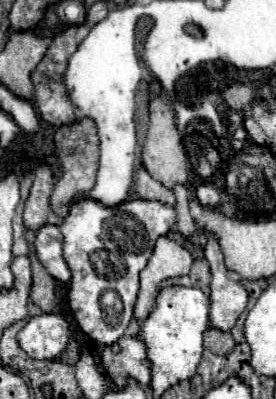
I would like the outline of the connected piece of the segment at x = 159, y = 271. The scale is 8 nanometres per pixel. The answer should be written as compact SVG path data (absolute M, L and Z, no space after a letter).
M166 236L158 238L154 252L148 260L148 266L140 272L140 292L134 306L134 318L142 322L152 312L160 282L168 278L186 276L190 272L190 266L192 256L184 246L172 242Z

